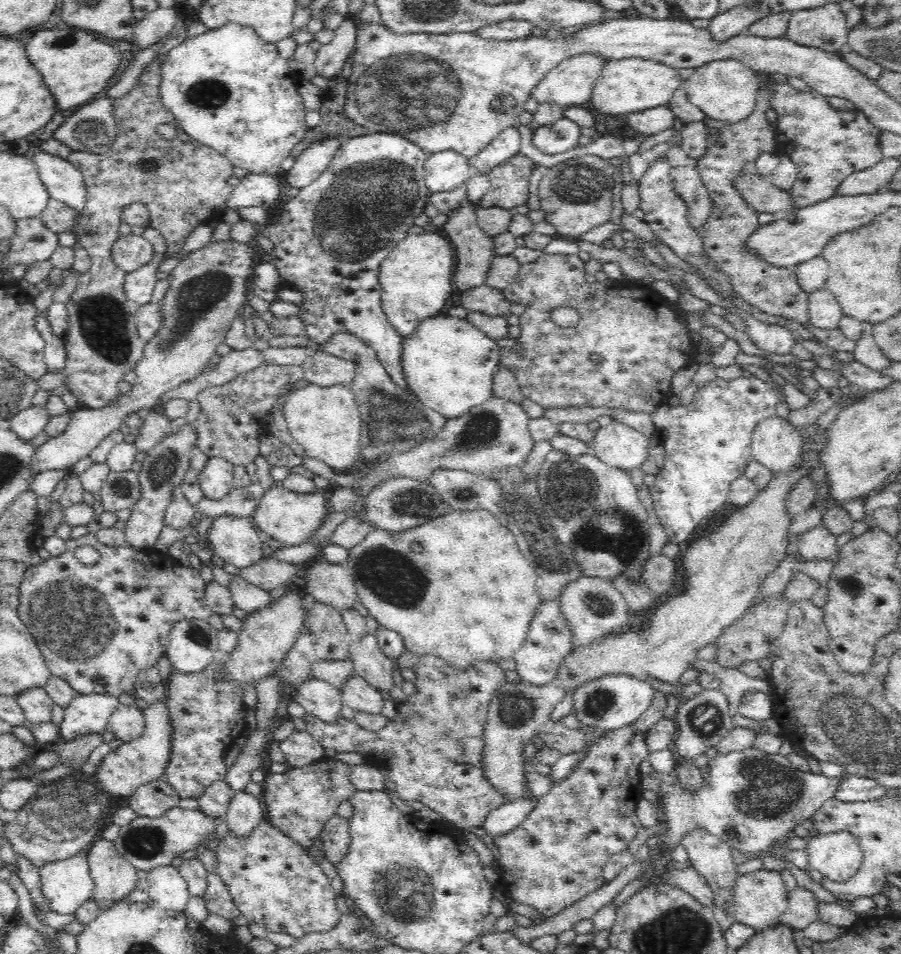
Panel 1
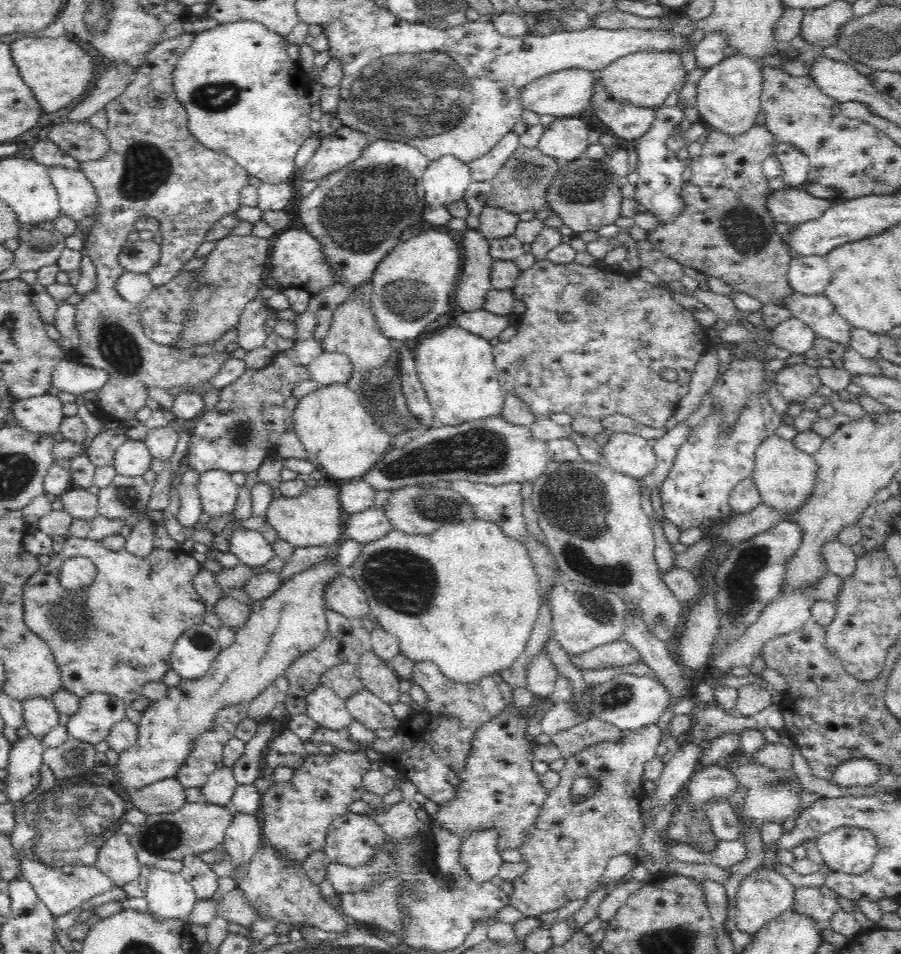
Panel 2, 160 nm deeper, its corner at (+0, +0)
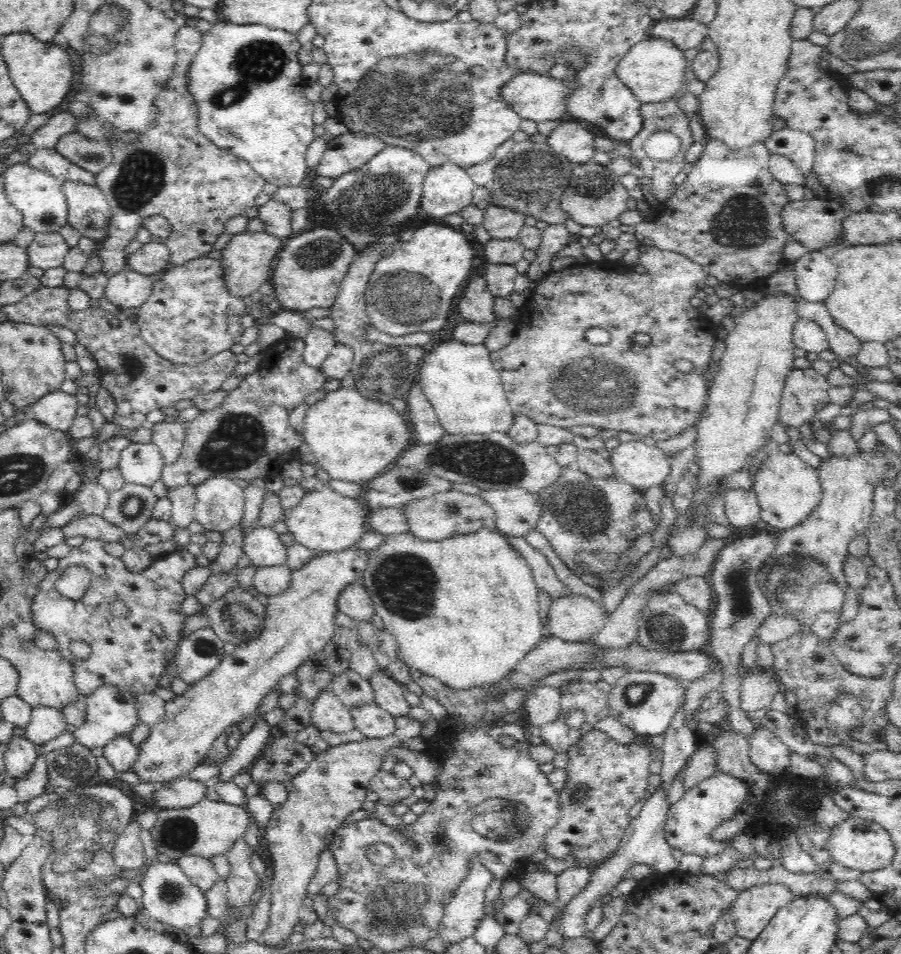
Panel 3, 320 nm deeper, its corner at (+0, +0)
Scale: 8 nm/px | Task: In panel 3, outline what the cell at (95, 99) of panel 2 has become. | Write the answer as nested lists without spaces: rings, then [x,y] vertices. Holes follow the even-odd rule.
[[[61,112],[51,117],[45,125],[38,127],[31,136],[36,148],[54,148],[65,134],[73,132],[78,116],[71,112]]]

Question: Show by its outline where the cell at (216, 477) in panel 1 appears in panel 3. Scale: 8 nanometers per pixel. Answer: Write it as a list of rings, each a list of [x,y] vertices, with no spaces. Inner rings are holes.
[[[214,476],[195,486],[196,502],[193,518],[206,531],[224,533],[232,526],[241,524],[244,514],[245,492],[234,480],[224,476]]]

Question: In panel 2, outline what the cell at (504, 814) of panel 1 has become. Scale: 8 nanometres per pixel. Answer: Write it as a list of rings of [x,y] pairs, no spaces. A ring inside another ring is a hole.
[[[478,830],[461,844],[460,865],[476,883],[498,880],[500,866],[503,864],[497,849],[497,830]]]

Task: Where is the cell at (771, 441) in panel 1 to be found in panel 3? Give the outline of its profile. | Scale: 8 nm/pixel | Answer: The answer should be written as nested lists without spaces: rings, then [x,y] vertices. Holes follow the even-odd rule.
[[[772,451],[759,467],[752,489],[757,494],[762,522],[766,522],[774,532],[795,528],[795,525],[810,516],[810,512],[820,504],[823,495],[818,469],[812,468],[812,465],[792,451]]]

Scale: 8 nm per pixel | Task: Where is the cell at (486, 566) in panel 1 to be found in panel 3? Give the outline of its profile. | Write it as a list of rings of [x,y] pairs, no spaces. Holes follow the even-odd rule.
[[[483,529],[476,533],[455,535],[440,541],[421,540],[410,532],[388,536],[384,544],[380,544],[380,548],[370,554],[368,566],[362,572],[359,581],[366,587],[368,595],[372,599],[375,613],[382,618],[383,629],[396,637],[399,660],[407,664],[411,670],[434,676],[434,678],[441,680],[450,688],[468,690],[469,688],[480,688],[480,686],[485,686],[486,684],[500,682],[518,666],[518,663],[542,638],[543,624],[539,613],[539,588],[533,579],[532,569],[520,552],[512,548],[510,543],[506,541],[505,536],[502,536],[496,530]]]

